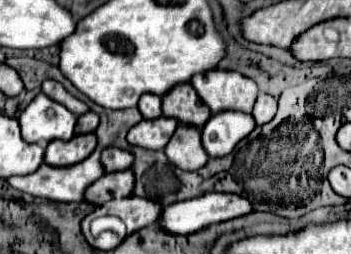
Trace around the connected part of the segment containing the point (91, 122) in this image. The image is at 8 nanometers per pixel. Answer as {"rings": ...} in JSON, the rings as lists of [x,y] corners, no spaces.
{"rings":[[[88,111],[84,115],[78,117],[76,123],[76,135],[84,135],[84,133],[92,133],[98,127],[98,115],[94,111]]]}

